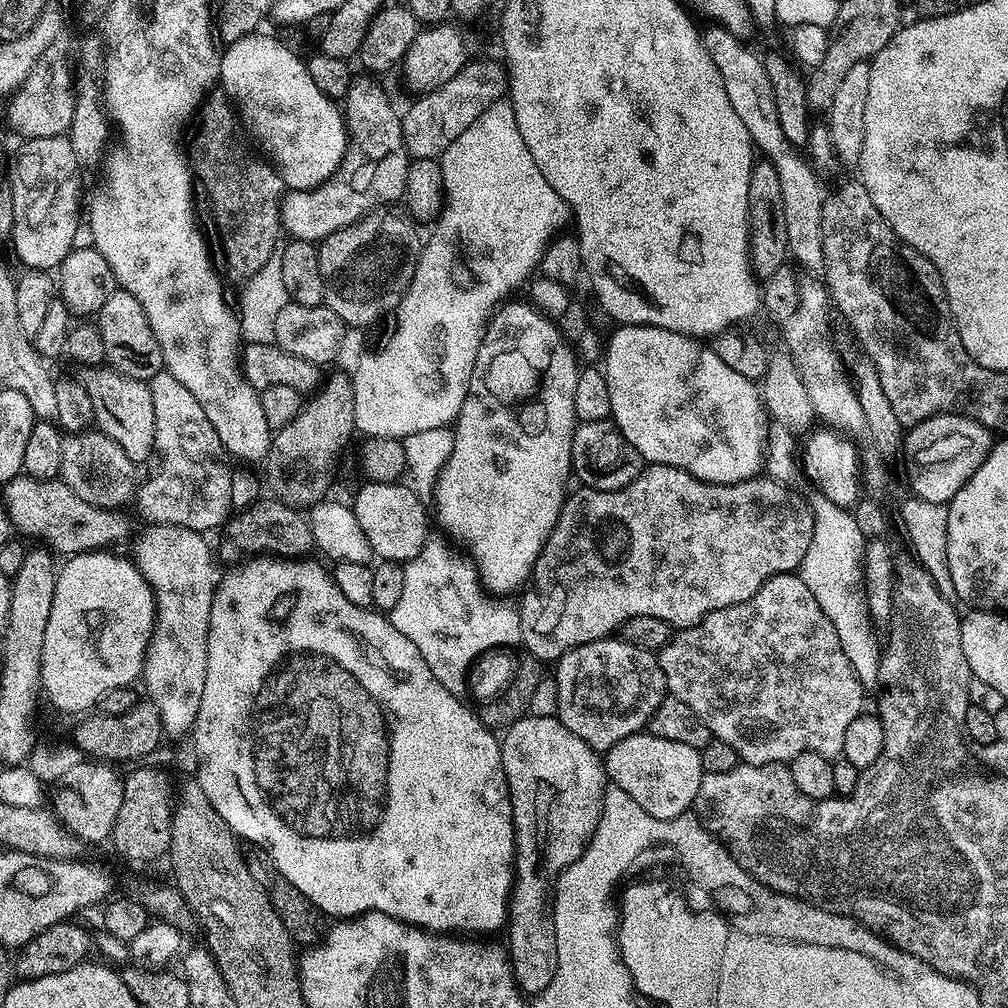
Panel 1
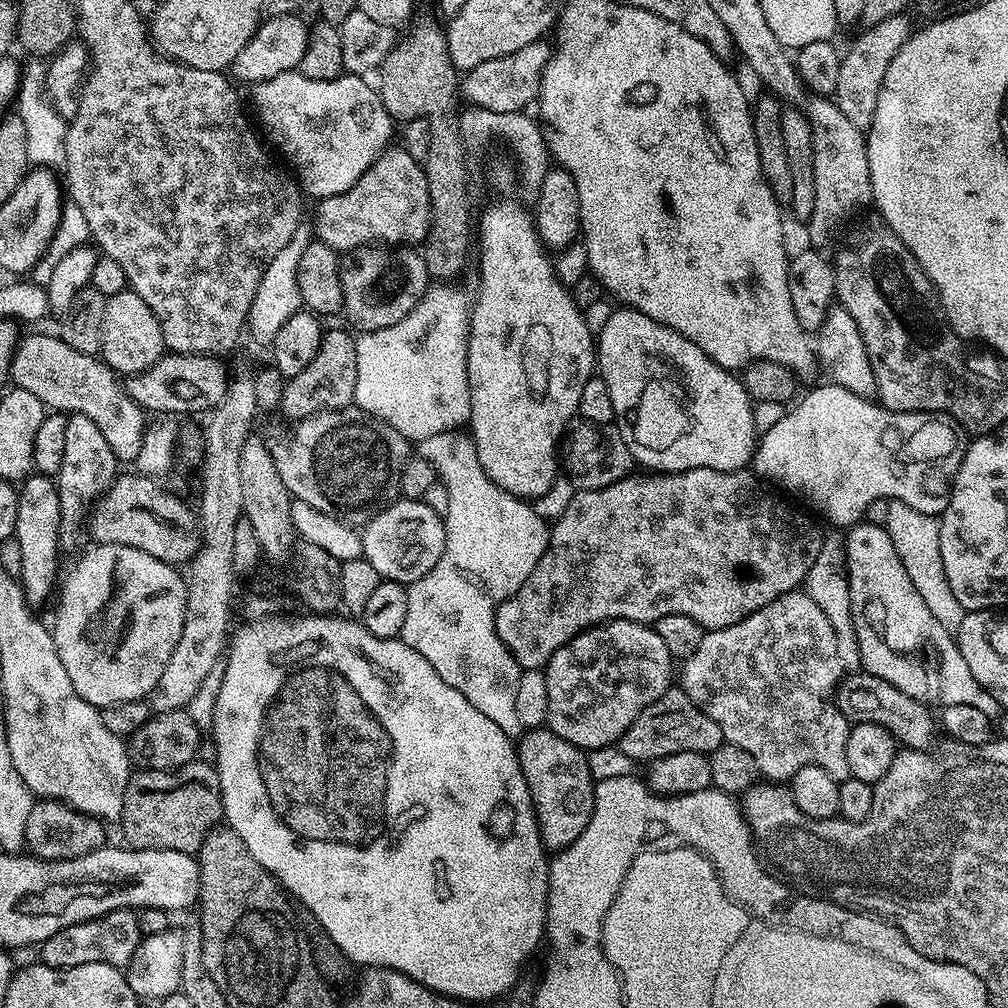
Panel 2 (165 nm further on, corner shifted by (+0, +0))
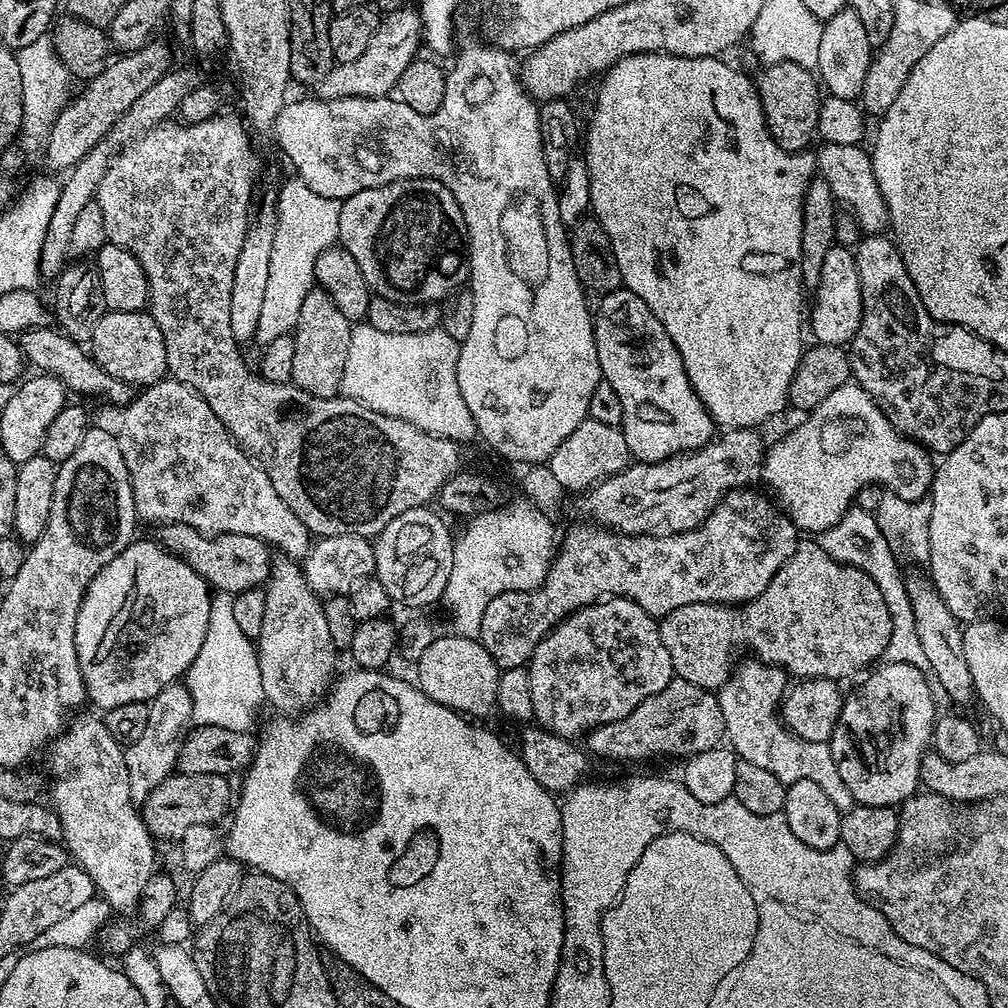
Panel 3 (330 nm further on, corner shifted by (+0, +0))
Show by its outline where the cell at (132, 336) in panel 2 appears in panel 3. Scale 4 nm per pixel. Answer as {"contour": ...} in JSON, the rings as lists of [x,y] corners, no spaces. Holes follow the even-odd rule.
{"contour":[[[148,310],[105,312],[98,326],[94,326],[90,354],[98,362],[98,366],[102,366],[102,370],[133,386],[157,384],[168,376],[166,342],[162,338],[162,330],[158,330],[158,322],[154,322],[152,313]]]}

